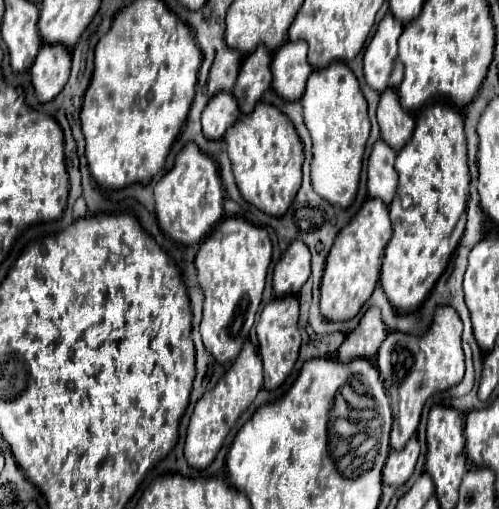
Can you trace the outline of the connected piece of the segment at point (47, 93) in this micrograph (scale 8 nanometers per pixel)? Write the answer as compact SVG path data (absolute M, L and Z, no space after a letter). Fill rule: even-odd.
M44 43L40 55L36 55L36 63L30 67L30 75L38 101L52 101L68 83L70 51L64 51L64 47L48 47Z

